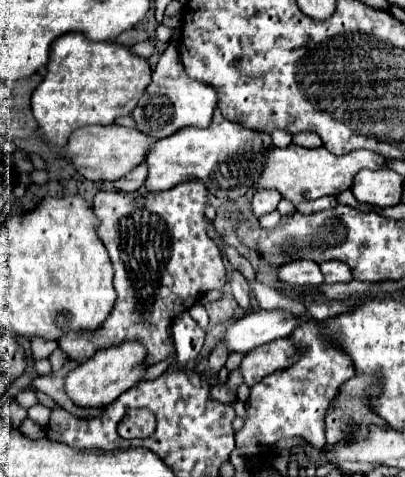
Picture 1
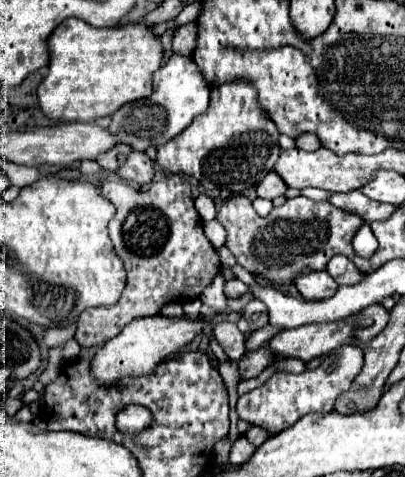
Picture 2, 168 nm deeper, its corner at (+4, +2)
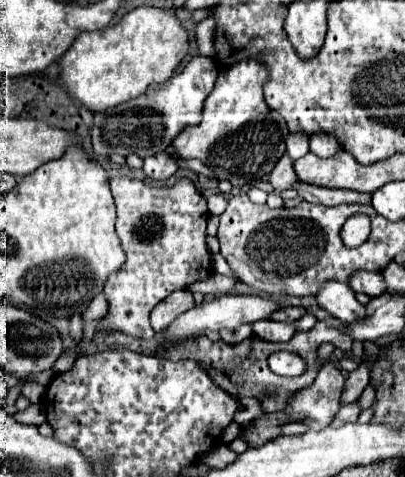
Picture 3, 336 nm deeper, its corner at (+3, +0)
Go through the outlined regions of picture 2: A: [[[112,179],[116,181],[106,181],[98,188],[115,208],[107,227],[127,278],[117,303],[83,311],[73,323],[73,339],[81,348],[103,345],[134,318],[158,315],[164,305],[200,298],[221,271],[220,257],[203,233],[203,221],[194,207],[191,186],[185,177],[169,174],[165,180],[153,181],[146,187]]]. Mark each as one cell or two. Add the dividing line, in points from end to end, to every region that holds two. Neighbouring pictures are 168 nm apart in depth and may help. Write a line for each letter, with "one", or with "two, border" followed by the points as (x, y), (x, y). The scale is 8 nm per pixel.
A: one

